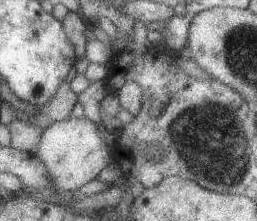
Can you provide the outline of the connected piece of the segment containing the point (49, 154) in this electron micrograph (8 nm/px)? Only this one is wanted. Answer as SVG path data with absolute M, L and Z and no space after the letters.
M86 116L60 120L49 125L36 155L43 159L54 190L69 192L94 181L100 172L116 161L114 148L104 140L103 128Z

